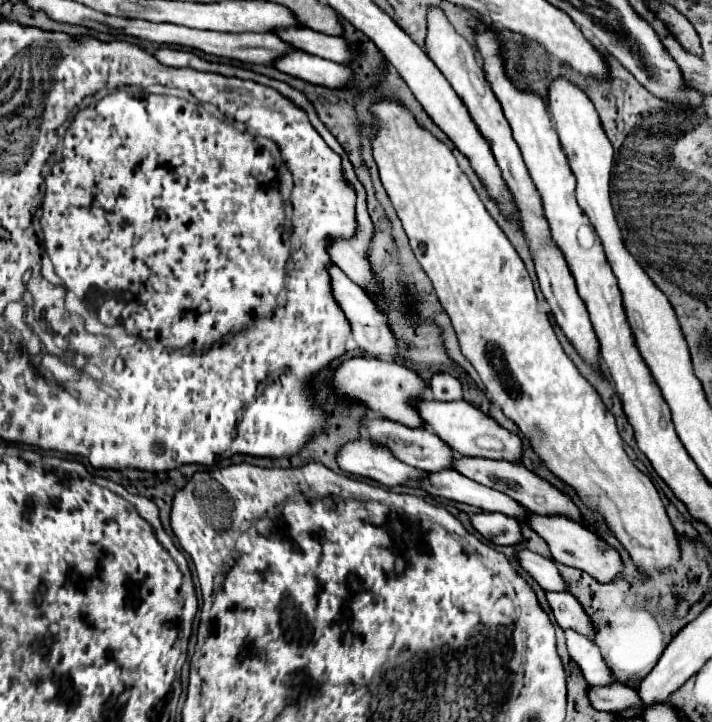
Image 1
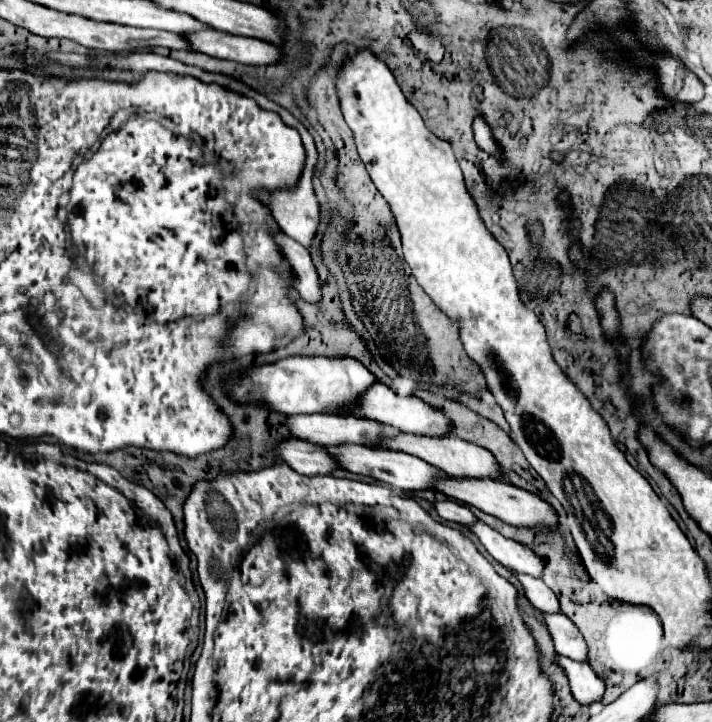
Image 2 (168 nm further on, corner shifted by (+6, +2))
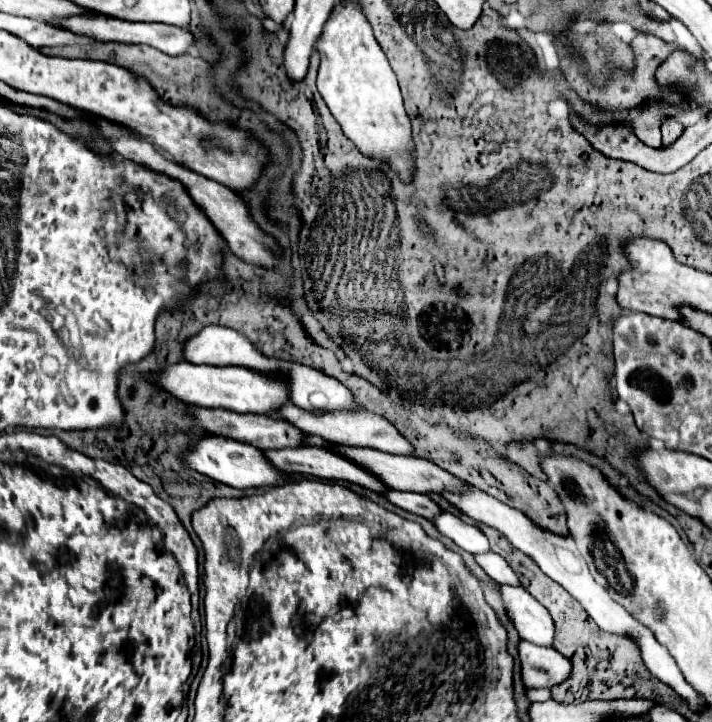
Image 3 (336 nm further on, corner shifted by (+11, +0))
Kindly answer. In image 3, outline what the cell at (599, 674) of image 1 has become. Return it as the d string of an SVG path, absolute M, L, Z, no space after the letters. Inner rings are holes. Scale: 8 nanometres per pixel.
M501 584L499 594L519 638L537 646L553 646L553 618L523 586Z

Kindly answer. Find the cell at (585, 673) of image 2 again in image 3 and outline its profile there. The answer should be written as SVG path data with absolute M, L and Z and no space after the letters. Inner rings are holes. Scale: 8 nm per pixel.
M521 640L517 652L525 686L551 688L569 676L569 660L555 648L533 646L531 642Z

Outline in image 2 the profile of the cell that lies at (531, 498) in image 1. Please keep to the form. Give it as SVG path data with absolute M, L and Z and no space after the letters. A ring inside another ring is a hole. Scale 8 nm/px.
M398 432L392 438L386 438L382 442L386 448L390 450L400 450L406 454L412 454L428 464L434 464L436 468L440 468L442 472L446 472L448 476L454 478L490 478L490 480L502 480L504 472L498 466L498 460L492 452L486 452L486 448L478 448L476 444L470 444L466 440L460 440L458 436L448 436L448 438L426 438L426 436L412 436L412 434L404 434Z

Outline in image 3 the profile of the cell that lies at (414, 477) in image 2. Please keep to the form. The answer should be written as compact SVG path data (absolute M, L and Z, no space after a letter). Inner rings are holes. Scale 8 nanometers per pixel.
M309 446L309 448L297 448L297 450L263 450L267 462L271 462L277 470L285 472L285 474L305 474L305 476L315 476L315 478L323 478L323 480L343 480L343 482L349 482L349 484L357 484L361 488L367 488L367 490L375 490L375 492L381 492L385 490L385 484L379 482L373 474L369 474L367 470L359 468L357 464L341 458L339 454L331 452L331 450L325 450L325 448L315 448L315 446Z

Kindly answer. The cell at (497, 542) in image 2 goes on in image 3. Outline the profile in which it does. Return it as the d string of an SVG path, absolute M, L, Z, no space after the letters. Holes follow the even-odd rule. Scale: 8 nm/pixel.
M441 512L437 518L431 520L433 526L447 538L451 538L459 548L471 552L471 554L481 554L489 550L489 542L481 530L475 526L465 524L461 518L449 512Z

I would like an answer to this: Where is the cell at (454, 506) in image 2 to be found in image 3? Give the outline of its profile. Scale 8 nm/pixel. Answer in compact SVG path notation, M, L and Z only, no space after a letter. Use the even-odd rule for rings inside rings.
M385 490L383 494L391 504L407 510L407 512L413 512L413 514L419 514L427 520L433 520L437 514L441 514L441 508L425 494L417 494L417 492L401 492L401 490Z

